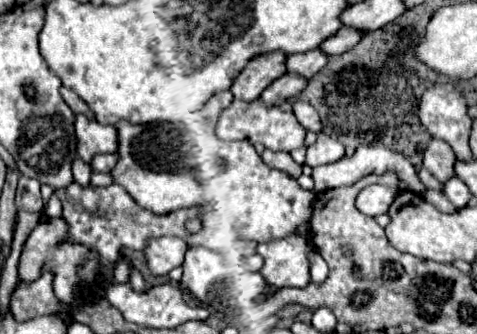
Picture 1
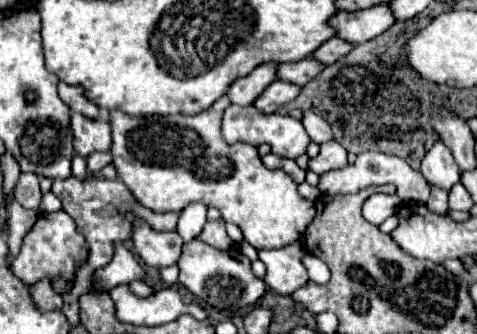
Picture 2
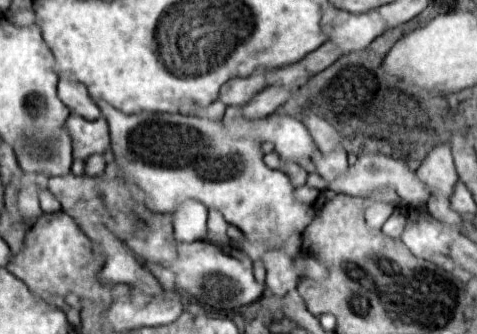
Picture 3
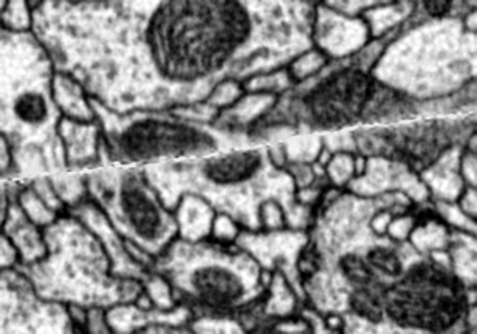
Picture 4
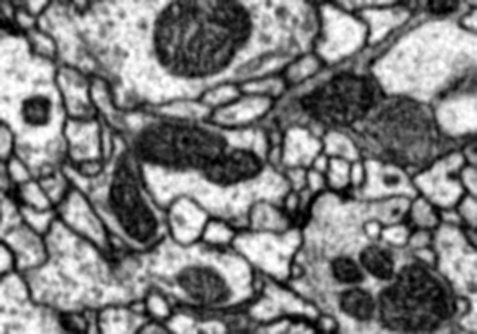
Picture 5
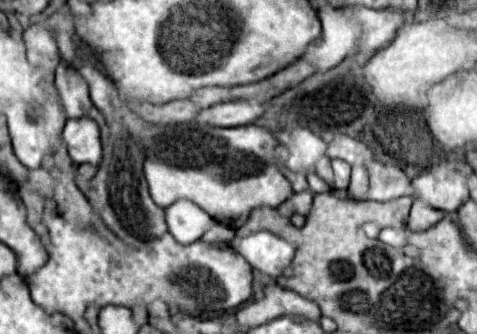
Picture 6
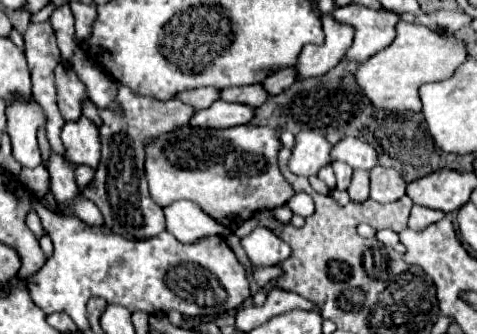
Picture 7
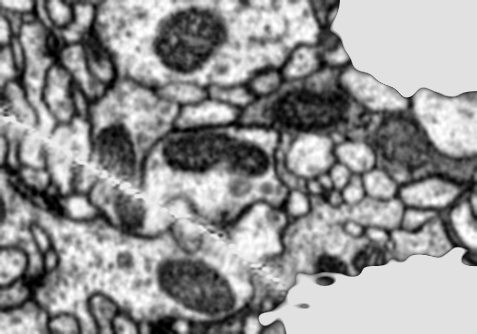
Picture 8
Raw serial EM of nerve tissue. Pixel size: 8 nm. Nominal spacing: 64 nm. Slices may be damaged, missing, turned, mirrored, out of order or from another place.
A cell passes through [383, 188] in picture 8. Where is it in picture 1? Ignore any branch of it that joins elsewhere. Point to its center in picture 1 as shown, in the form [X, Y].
[369, 160]

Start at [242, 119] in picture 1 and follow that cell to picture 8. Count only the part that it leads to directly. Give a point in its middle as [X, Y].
[311, 155]

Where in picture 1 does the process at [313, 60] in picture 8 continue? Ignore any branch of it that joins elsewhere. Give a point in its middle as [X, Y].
[372, 15]

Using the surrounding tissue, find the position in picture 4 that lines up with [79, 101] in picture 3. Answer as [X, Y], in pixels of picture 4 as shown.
[73, 102]

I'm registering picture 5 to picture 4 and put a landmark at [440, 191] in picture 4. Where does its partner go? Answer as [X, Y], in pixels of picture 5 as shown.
[434, 192]

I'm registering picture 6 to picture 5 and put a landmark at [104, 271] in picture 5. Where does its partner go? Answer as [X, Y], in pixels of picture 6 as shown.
[104, 271]

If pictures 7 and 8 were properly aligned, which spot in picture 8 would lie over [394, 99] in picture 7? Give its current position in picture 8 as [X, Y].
[389, 97]

